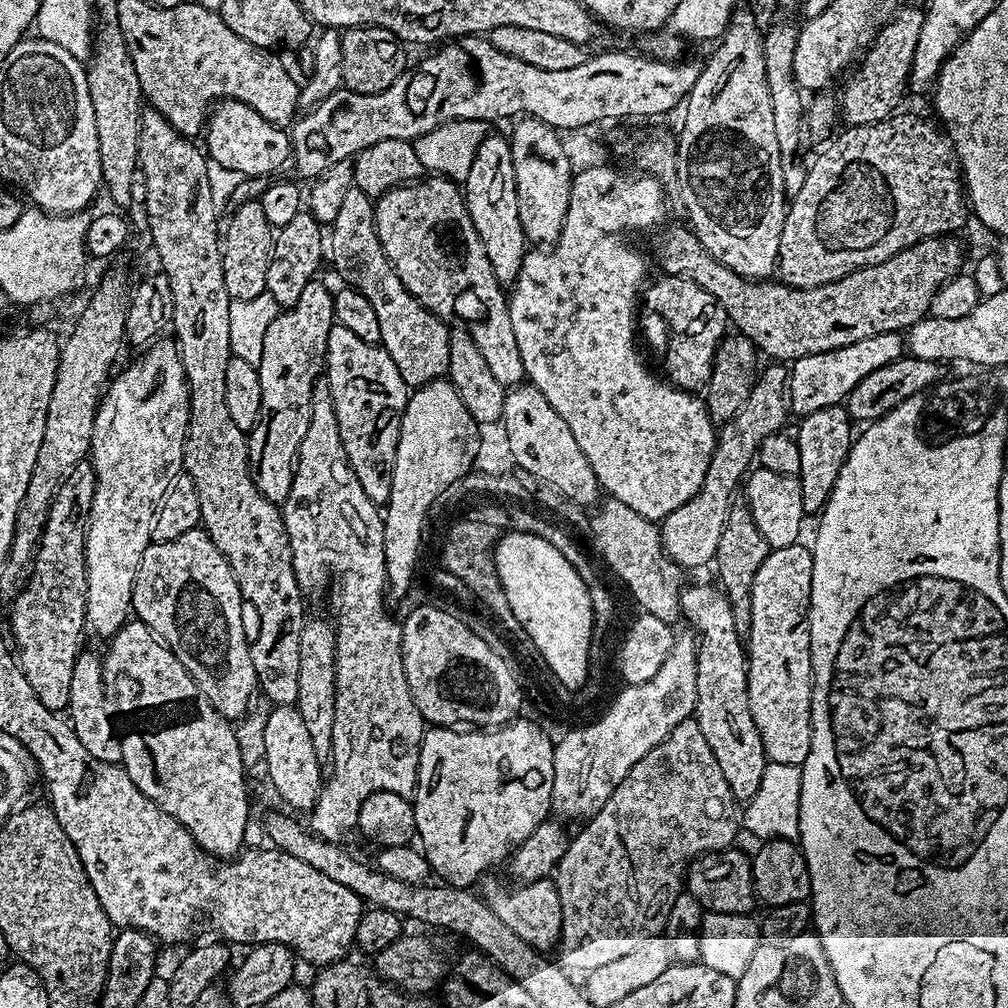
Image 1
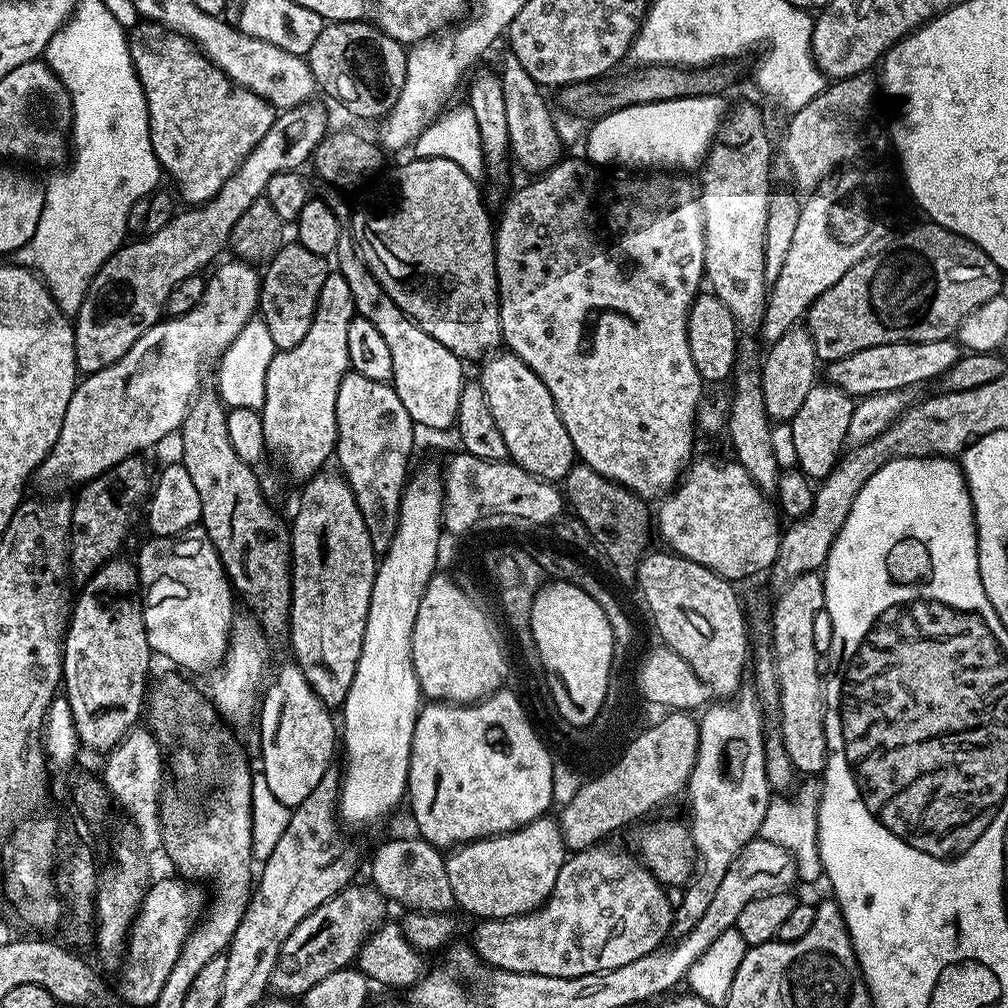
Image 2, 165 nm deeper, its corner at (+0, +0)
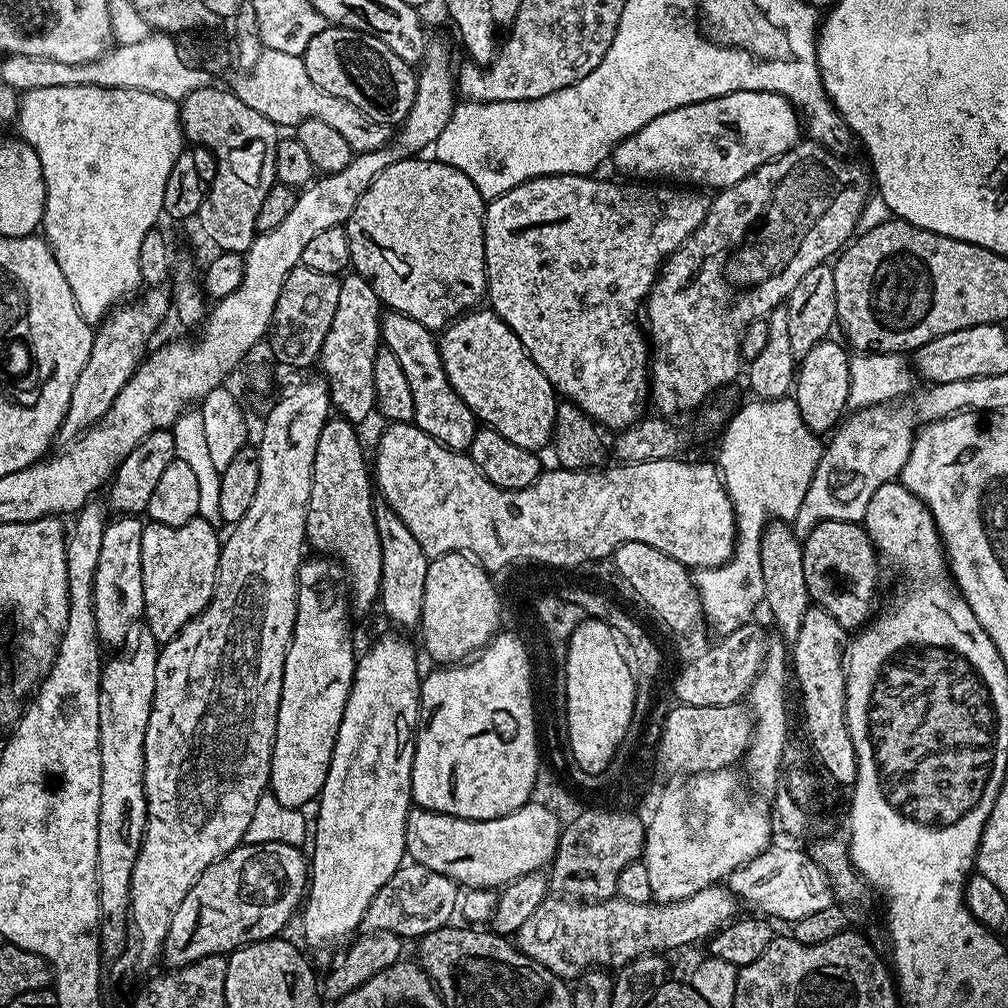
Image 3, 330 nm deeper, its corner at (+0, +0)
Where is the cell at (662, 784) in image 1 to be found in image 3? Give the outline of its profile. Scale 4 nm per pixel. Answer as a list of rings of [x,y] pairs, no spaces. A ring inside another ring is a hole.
[[[724,886],[707,888],[686,900],[679,900],[677,904],[635,904],[619,898],[595,902],[549,898],[538,906],[538,910],[534,910],[534,914],[530,914],[530,918],[526,918],[526,922],[522,922],[522,926],[514,933],[514,943],[531,960],[546,966],[546,970],[550,970],[561,980],[572,982],[589,969],[619,970],[640,956],[663,953],[663,948],[684,948],[695,940],[707,941],[733,919],[732,907],[735,904],[738,904],[737,897]]]

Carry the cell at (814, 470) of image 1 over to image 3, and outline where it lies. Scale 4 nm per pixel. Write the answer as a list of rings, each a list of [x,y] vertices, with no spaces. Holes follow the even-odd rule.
[[[829,338],[818,342],[818,346],[810,350],[810,354],[802,357],[794,381],[794,399],[798,410],[801,411],[802,421],[817,434],[831,433],[845,419],[844,408],[849,407],[848,395],[852,381],[850,352],[839,339],[837,340]]]

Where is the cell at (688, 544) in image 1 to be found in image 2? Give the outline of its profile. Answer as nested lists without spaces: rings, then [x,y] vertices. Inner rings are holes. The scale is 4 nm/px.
[[[795,326],[786,330],[778,342],[767,349],[760,370],[760,389],[764,399],[764,408],[769,417],[776,422],[791,422],[794,414],[798,414],[806,394],[818,382],[816,376],[816,347],[812,341],[812,333],[807,327]]]

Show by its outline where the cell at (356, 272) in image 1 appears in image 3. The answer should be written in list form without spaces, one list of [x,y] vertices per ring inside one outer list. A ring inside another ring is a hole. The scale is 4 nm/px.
[[[388,310],[380,318],[380,338],[383,347],[390,349],[394,358],[398,358],[402,371],[406,373],[406,382],[410,382],[416,427],[430,434],[430,438],[434,438],[452,452],[467,453],[470,442],[474,442],[478,421],[470,406],[466,406],[466,402],[458,398],[446,378],[437,337],[430,329],[414,322],[409,316]]]

